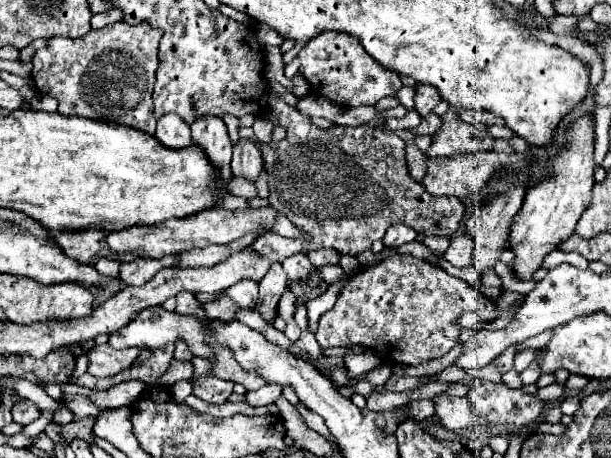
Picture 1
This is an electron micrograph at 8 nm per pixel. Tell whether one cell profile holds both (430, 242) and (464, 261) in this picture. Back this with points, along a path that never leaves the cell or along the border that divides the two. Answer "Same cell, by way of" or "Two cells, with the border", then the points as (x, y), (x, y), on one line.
Two cells, with the border (442, 256), (446, 252), (446, 249), (450, 247), (450, 239), (452, 239), (451, 237)

